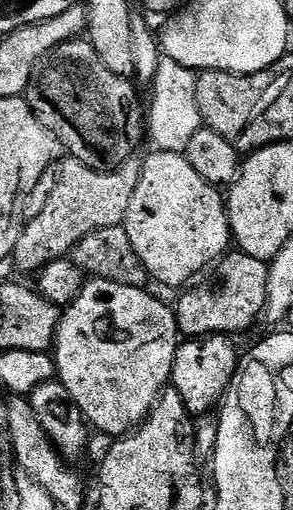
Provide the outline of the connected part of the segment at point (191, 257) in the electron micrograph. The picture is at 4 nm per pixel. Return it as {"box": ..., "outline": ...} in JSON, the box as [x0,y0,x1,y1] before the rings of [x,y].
{"box":[122,149,234,289],"outline":[[[157,149],[152,153],[148,160],[143,160],[138,189],[134,189],[134,197],[130,197],[130,209],[126,209],[122,226],[130,237],[130,245],[134,245],[134,253],[142,257],[142,265],[146,265],[149,276],[164,287],[180,289],[229,254],[234,240],[228,220],[228,205],[217,188],[198,177],[194,165],[190,165],[184,154]]]}

